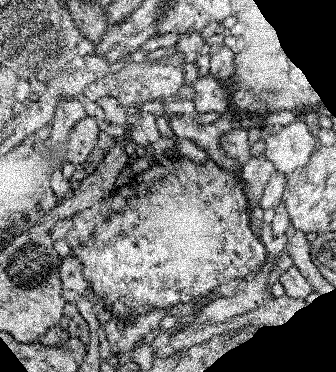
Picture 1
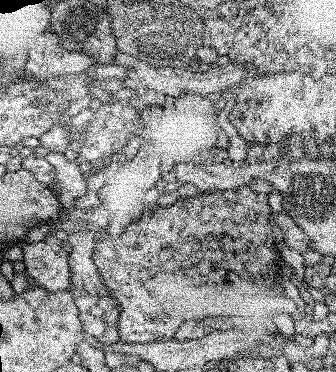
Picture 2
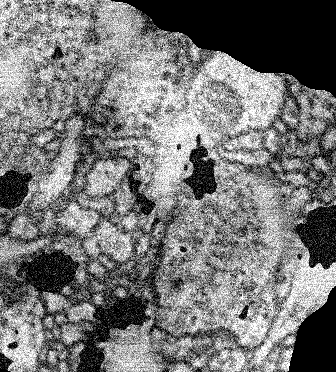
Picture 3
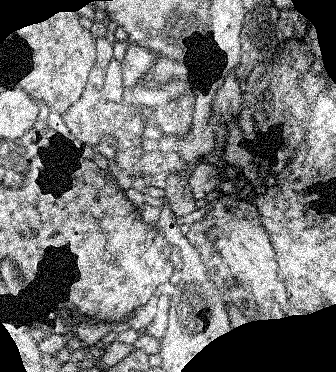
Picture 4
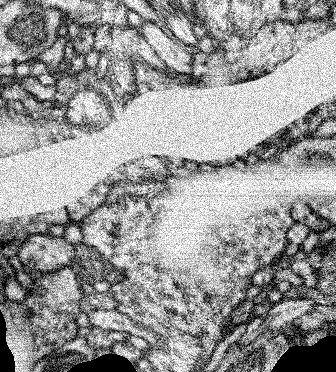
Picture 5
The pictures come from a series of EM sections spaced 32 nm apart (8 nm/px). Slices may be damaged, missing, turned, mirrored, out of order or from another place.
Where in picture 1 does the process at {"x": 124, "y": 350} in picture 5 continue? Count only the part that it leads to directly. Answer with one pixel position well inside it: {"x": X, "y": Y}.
{"x": 296, "y": 287}

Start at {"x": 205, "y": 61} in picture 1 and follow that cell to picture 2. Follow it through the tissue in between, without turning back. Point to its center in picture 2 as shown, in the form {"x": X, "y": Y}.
{"x": 73, "y": 184}

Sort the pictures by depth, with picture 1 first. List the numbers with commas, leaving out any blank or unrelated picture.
1, 2, 3, 4, 5

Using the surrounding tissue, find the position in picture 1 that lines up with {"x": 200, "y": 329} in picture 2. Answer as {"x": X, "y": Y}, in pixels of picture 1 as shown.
{"x": 222, "y": 290}

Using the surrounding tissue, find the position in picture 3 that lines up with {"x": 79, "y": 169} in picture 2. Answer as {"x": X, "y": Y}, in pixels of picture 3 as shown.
{"x": 91, "y": 303}

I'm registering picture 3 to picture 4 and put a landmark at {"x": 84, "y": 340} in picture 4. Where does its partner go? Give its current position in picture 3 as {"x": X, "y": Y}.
{"x": 294, "y": 190}

